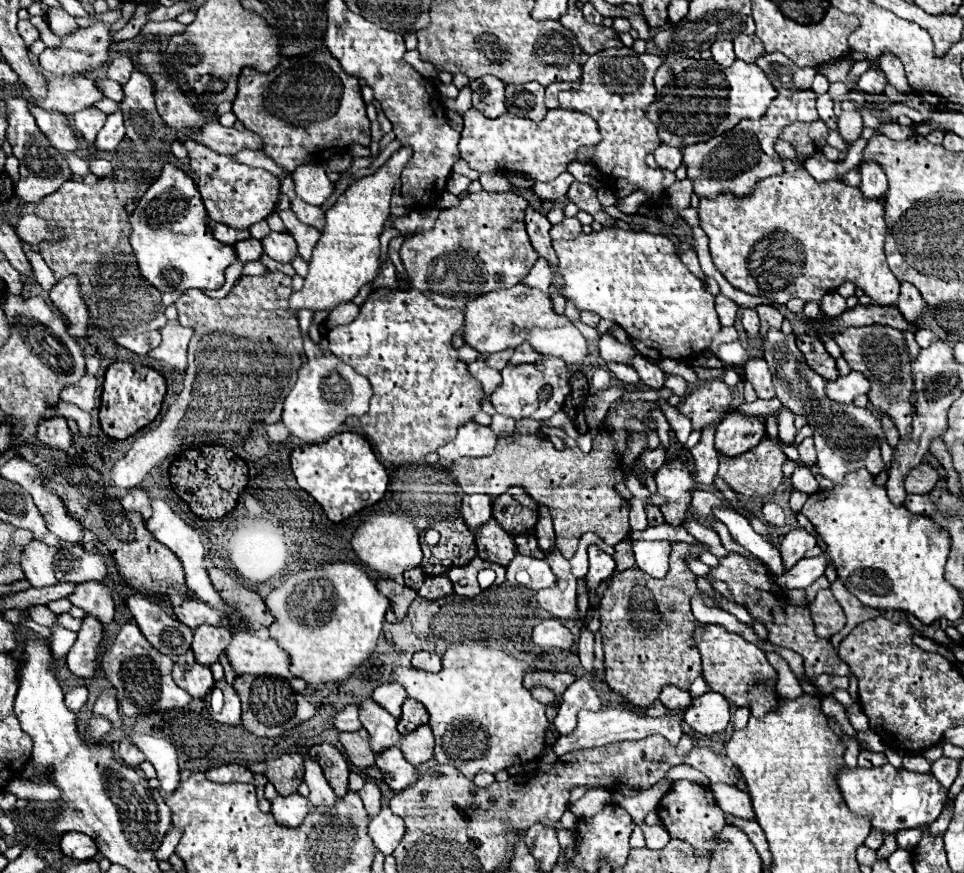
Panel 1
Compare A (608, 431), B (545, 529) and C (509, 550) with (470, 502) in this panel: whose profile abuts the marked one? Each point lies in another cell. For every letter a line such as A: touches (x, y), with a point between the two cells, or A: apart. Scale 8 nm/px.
A: touches (480, 493)
B: apart
C: touches (483, 523)

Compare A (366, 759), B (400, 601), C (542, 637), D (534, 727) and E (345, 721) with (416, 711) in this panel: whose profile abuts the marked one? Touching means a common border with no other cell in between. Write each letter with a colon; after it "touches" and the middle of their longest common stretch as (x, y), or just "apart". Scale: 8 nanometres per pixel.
A: apart
B: apart
C: apart
D: touches (423, 707)
E: apart

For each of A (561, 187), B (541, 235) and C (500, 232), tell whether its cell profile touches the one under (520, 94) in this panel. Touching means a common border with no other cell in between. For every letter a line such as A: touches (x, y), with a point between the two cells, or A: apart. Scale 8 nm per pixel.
A: apart
B: apart
C: apart

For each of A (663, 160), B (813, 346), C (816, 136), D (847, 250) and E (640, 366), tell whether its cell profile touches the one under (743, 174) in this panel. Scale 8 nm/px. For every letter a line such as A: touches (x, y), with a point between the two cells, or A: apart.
A: touches (682, 156)
B: apart
C: touches (796, 121)
D: touches (753, 188)
E: apart

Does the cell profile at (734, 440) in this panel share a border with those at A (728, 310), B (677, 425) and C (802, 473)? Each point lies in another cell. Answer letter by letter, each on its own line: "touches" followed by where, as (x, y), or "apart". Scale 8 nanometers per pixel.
A: apart
B: apart
C: apart

